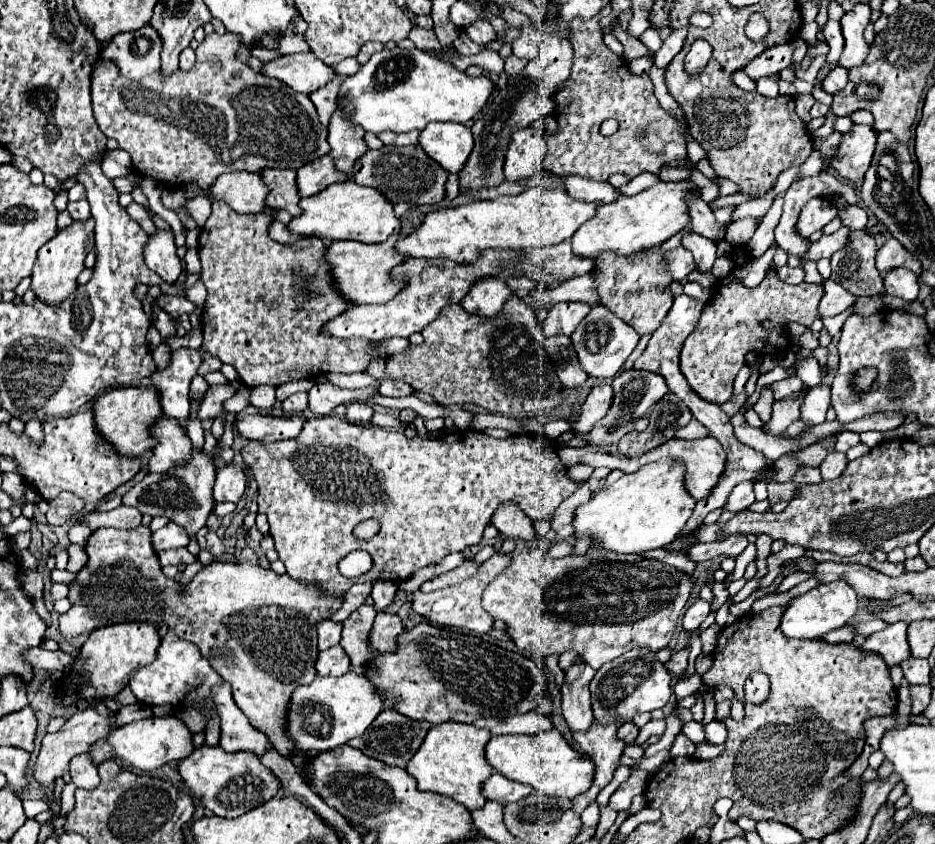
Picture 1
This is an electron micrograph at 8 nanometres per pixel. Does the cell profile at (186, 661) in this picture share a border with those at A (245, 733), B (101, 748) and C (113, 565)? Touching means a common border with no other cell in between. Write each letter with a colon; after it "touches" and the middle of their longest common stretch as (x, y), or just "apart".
A: touches (211, 692)
B: apart
C: touches (199, 651)

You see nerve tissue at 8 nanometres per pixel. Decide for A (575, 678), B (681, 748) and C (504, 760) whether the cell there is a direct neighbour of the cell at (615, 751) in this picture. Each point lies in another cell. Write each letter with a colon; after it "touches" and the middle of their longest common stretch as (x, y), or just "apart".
A: touches (586, 729)
B: apart
C: touches (593, 774)

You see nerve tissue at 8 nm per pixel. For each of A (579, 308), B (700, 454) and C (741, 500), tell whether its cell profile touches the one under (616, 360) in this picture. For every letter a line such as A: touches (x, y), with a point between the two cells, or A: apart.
A: touches (582, 319)
B: apart
C: apart

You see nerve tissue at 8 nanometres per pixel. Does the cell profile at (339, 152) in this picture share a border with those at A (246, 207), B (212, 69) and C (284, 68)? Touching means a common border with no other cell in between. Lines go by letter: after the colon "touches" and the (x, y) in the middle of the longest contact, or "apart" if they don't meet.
A: apart
B: touches (327, 138)
C: apart

